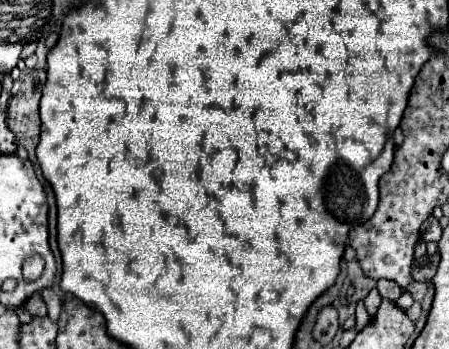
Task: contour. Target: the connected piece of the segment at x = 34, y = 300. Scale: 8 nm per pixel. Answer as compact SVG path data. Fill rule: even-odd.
M41 295L31 297L29 303L25 303L25 309L27 309L31 315L37 315L37 317L45 317L45 315L47 315L47 307L45 307Z

